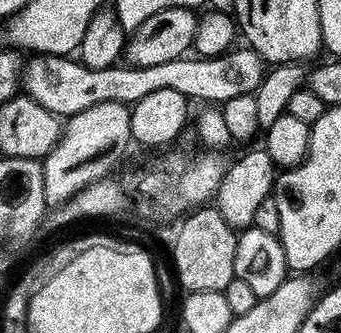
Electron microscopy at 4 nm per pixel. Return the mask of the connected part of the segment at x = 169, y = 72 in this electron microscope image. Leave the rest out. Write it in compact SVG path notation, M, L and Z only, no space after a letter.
M249 46L235 47L220 56L209 58L183 58L172 62L160 62L160 66L136 68L115 66L90 68L81 59L70 56L43 56L34 54L20 68L20 88L46 111L59 118L75 116L80 110L100 102L118 101L132 106L144 94L152 90L180 90L191 101L213 102L221 106L228 98L240 98L240 94L253 94L264 75L264 61Z

